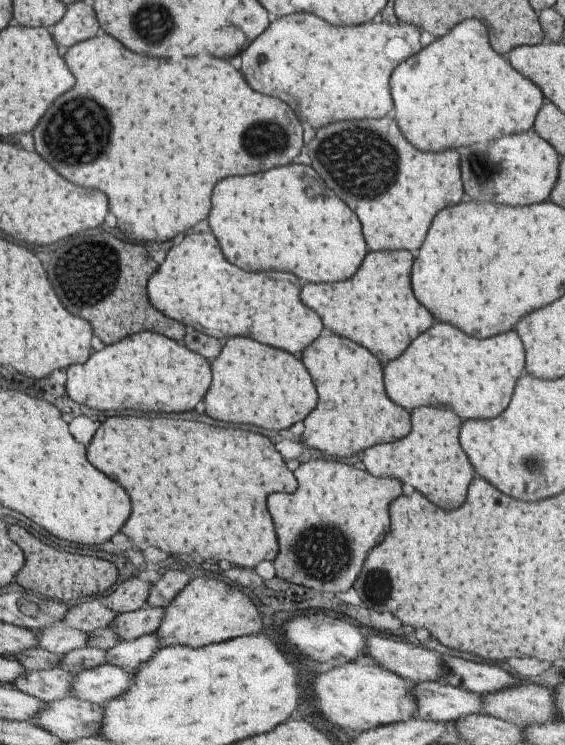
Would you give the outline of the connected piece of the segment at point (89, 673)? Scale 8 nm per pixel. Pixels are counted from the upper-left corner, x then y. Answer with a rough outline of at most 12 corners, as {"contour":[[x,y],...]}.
{"contour":[[108,663],[73,675],[71,696],[99,705],[132,686]]}

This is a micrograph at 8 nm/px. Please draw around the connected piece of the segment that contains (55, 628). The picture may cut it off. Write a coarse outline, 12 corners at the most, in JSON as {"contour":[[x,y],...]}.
{"contour":[[61,622],[36,630],[38,648],[57,655],[84,648],[87,632]]}

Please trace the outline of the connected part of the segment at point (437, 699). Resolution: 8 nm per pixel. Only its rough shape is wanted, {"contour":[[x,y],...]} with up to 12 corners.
{"contour":[[442,681],[414,686],[417,716],[454,723],[482,714],[481,694]]}

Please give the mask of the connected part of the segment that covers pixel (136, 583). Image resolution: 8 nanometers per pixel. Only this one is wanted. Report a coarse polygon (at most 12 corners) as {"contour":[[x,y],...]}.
{"contour":[[131,577],[102,598],[118,614],[147,604],[150,582]]}

